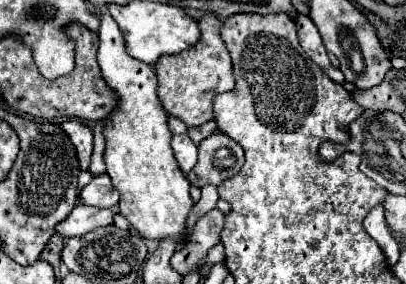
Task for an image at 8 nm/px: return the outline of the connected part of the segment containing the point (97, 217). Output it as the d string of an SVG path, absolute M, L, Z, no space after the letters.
M77 205L71 215L57 225L57 233L63 235L65 239L69 237L81 237L97 227L111 225L115 217L115 209L97 209L97 207L87 207L87 205Z

